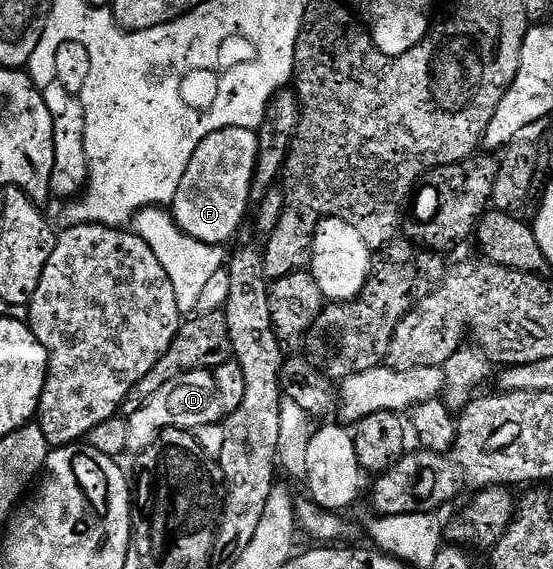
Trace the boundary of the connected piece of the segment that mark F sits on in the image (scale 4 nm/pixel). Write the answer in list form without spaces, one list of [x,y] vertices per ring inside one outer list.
[[[221,129],[192,155],[184,179],[172,202],[172,212],[178,226],[194,239],[209,245],[225,246],[238,233],[246,208],[252,202],[254,191],[254,169],[258,166],[258,134],[253,129]]]

